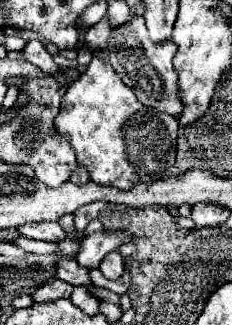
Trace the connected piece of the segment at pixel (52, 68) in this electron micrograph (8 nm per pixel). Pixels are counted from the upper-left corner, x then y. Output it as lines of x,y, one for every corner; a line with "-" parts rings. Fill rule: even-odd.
39,40
27,42
27,46
21,50
21,54
23,54
23,58
25,58
27,62
39,66
39,68
41,68
43,72
47,72
47,74
55,74
55,72
61,70
61,68
53,62
51,54
45,50
45,46
43,46

